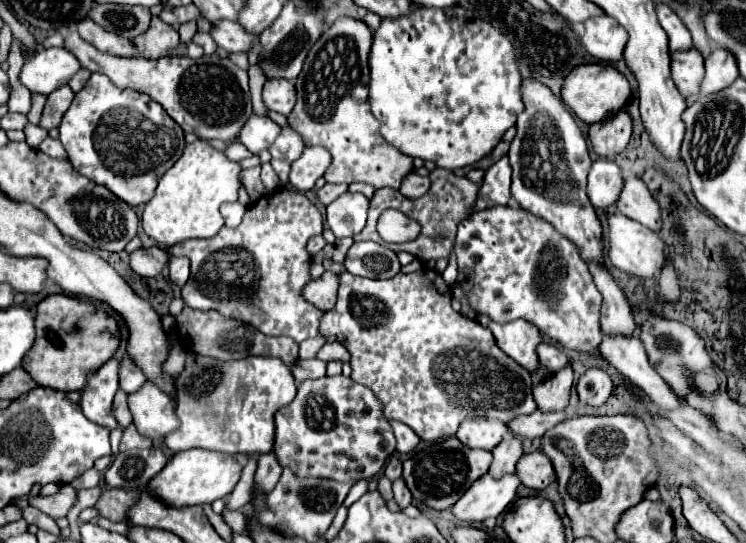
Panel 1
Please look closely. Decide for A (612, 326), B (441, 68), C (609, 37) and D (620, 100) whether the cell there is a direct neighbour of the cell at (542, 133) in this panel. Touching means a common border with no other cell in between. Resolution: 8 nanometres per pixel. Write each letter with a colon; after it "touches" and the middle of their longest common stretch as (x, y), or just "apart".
A: touches (595, 261)
B: touches (523, 102)
C: apart
D: touches (569, 109)

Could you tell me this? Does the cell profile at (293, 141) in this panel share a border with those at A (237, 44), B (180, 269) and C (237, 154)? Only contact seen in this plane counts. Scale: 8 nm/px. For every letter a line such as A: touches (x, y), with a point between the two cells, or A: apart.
A: apart
B: apart
C: apart

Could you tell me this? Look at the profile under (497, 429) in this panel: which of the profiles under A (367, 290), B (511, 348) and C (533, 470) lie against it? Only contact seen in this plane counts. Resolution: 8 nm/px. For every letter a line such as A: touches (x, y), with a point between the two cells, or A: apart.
A: touches (473, 417)
B: apart
C: apart

